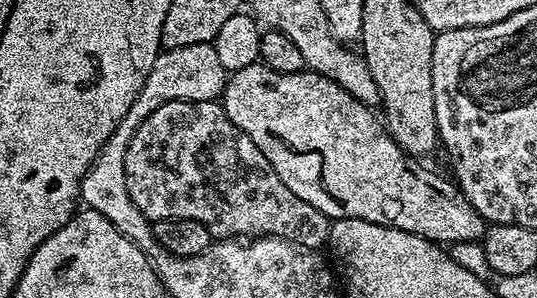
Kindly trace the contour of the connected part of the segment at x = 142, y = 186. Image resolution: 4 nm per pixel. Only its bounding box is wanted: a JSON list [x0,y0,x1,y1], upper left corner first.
[126,100,329,251]

